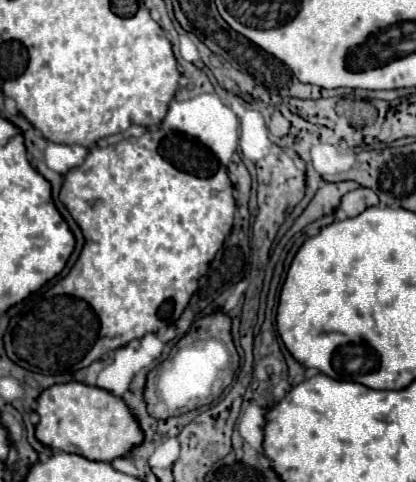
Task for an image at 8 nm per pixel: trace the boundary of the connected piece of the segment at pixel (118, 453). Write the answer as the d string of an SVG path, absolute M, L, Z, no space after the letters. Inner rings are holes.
M76 381L54 385L38 397L36 411L40 415L40 423L36 425L38 441L54 451L82 455L90 461L110 463L118 457L126 457L144 439L144 433L126 403L100 387Z

